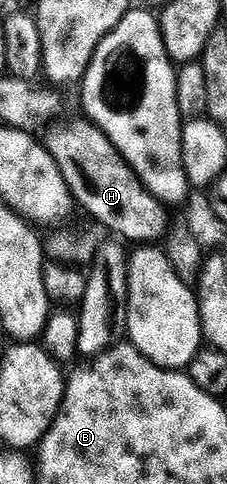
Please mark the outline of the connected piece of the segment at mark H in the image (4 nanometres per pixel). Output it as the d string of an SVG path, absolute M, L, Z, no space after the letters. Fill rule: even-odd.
M83 117L71 119L67 123L67 135L51 135L45 139L45 146L58 161L72 200L78 206L80 203L100 228L108 227L113 234L135 243L131 245L155 245L166 236L169 230L168 208L157 196L149 193L100 127Z

